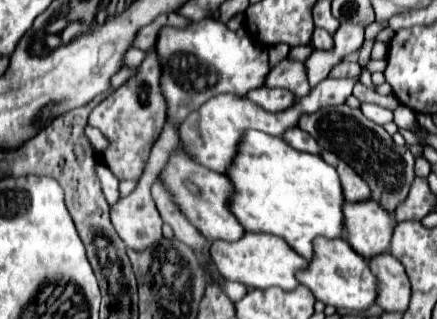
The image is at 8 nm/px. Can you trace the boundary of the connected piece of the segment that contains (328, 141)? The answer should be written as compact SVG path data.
M346 104L328 106L314 114L304 114L298 122L298 128L312 134L322 148L334 152L346 164L350 164L354 172L358 172L358 176L362 176L362 180L366 180L370 186L372 200L378 202L386 212L394 214L394 210L406 200L408 190L416 178L412 152L406 146L396 146L388 132L382 126L366 120L360 110L352 110Z

